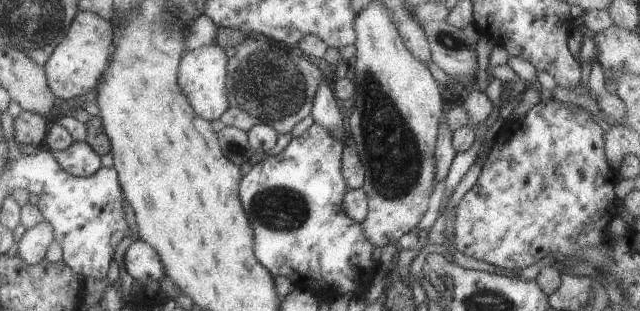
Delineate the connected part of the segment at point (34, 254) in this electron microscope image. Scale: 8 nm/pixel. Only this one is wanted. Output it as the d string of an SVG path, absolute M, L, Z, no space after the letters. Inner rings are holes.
M44 220L23 233L18 241L17 254L22 261L28 262L28 265L40 263L46 257L46 251L52 245L54 238L52 225Z

